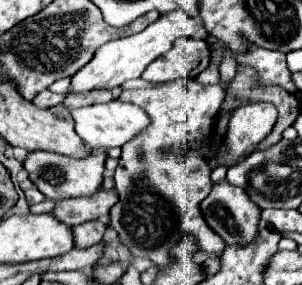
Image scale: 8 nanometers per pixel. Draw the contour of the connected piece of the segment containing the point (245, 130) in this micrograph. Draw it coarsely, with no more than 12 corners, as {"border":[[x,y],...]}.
{"border":[[250,101],[228,123],[226,165],[254,151],[276,123],[276,107]]}

